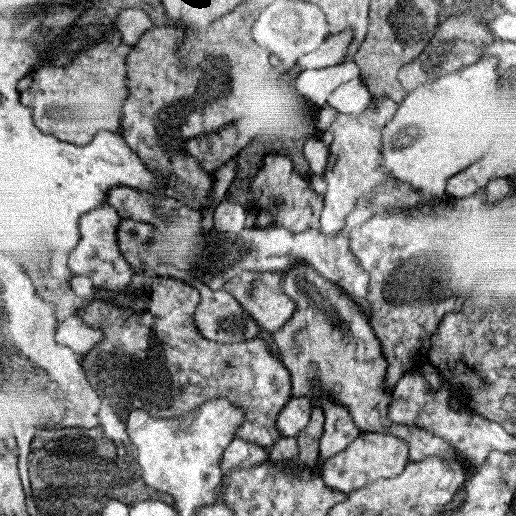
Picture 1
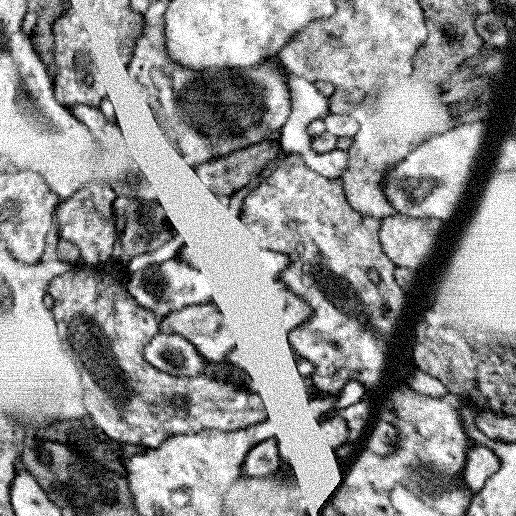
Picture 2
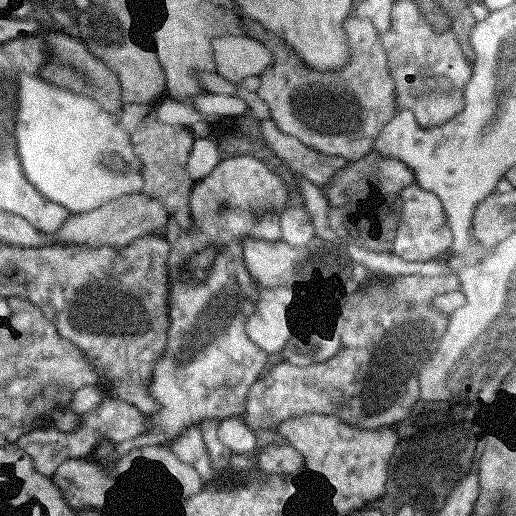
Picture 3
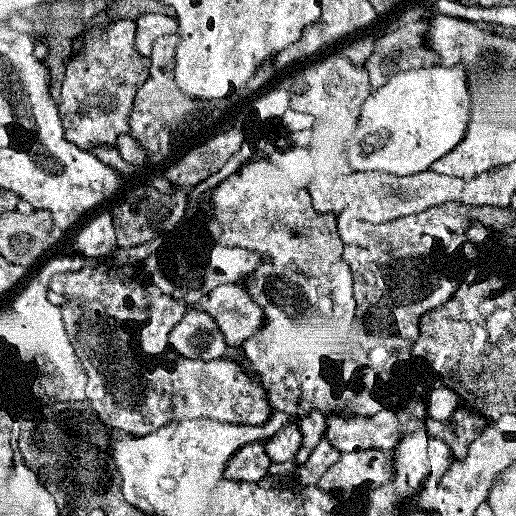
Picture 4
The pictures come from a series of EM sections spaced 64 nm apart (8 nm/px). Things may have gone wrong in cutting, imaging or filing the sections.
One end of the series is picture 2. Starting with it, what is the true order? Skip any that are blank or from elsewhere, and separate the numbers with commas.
2, 4, 3, 1

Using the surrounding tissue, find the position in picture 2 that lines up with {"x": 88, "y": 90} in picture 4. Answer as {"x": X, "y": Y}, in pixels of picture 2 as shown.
{"x": 79, "y": 53}

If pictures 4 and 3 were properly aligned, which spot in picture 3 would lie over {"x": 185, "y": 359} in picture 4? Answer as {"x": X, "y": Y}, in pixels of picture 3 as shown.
{"x": 327, "y": 363}

